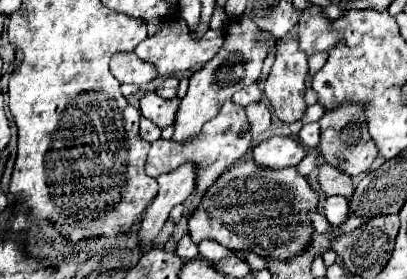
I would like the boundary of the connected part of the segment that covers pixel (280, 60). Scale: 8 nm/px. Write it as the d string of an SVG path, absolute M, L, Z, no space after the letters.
M290 33L288 37L280 39L276 43L276 53L274 53L274 65L270 69L270 75L264 81L264 95L272 107L272 111L280 117L280 121L284 123L292 123L292 121L300 121L300 117L304 115L306 103L304 103L304 77L308 73L308 61L304 59L304 51L298 47L296 35Z

